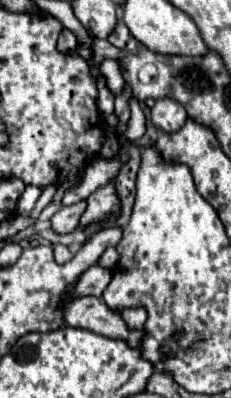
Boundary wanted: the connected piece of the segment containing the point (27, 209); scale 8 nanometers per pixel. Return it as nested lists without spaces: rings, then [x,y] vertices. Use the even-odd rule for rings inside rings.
[[[26,186],[24,194],[22,194],[22,196],[20,196],[20,200],[18,200],[18,212],[20,212],[22,216],[28,216],[28,214],[34,210],[34,206],[36,206],[36,202],[38,202],[40,194],[42,194],[42,188]]]

